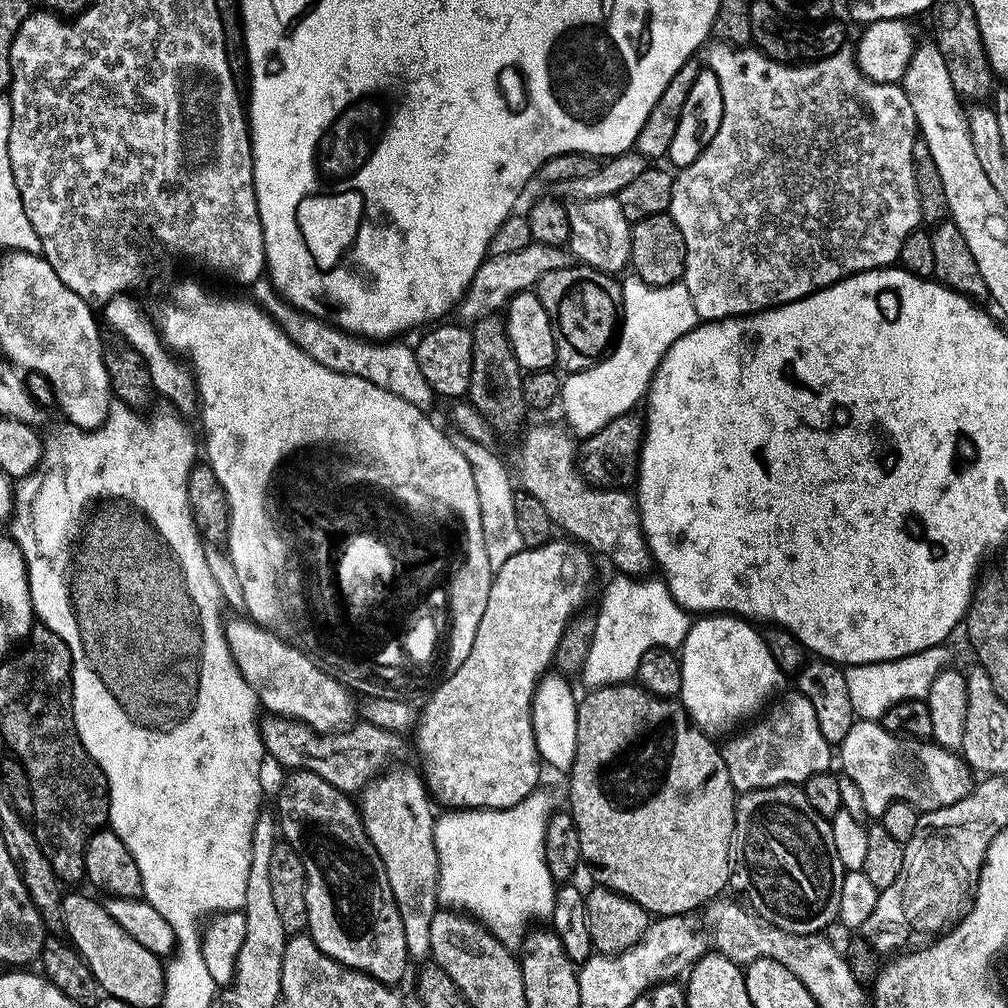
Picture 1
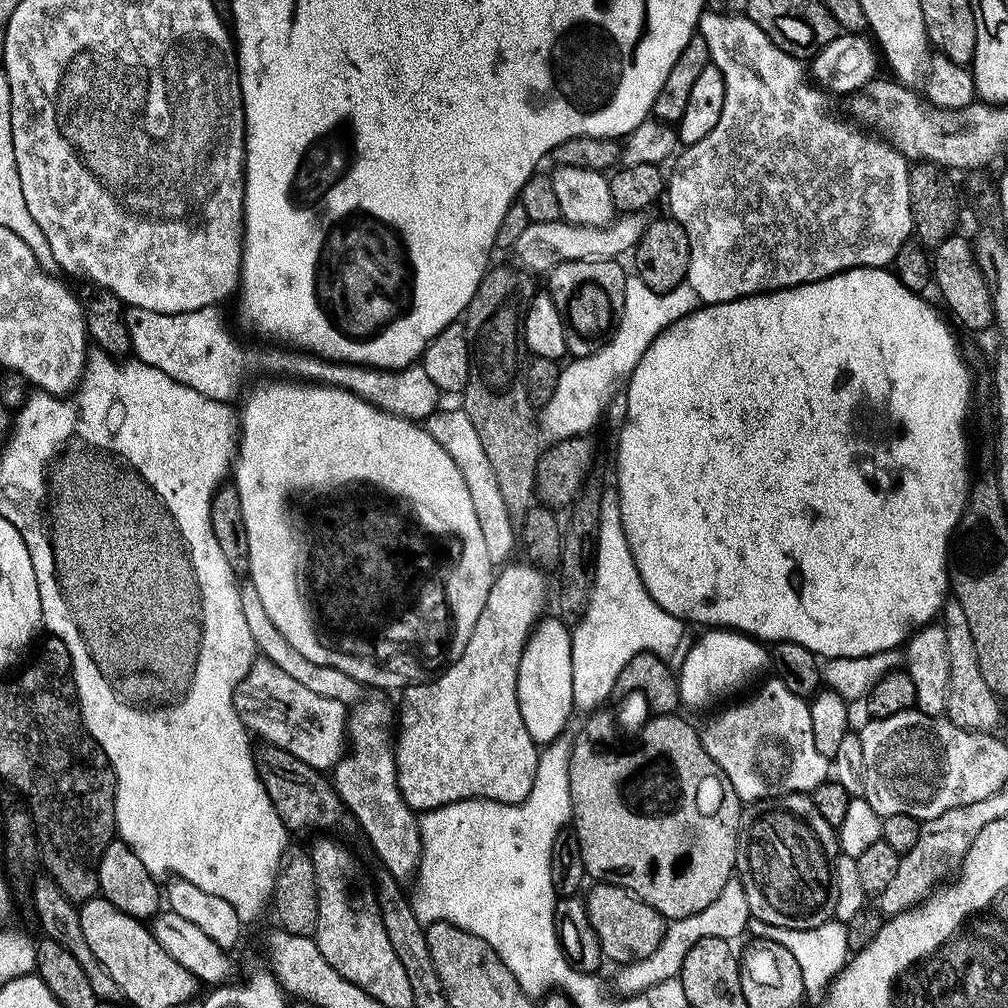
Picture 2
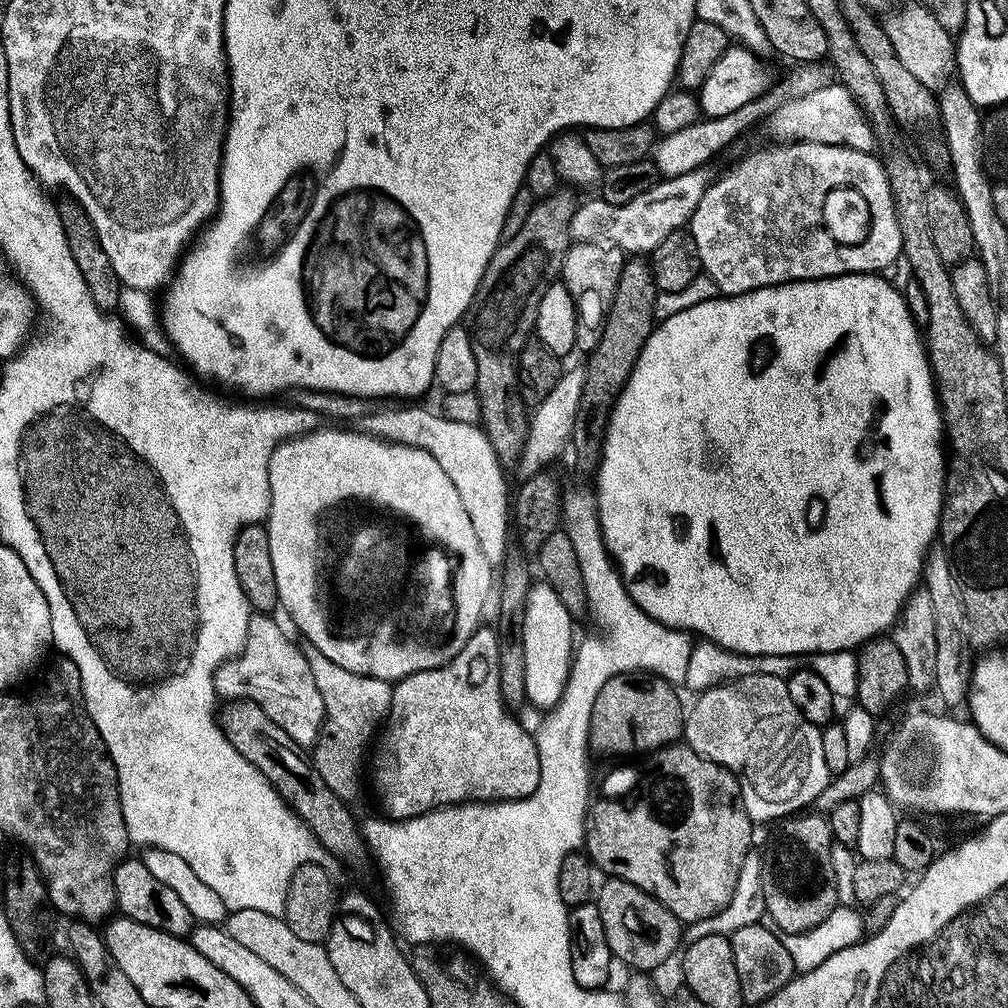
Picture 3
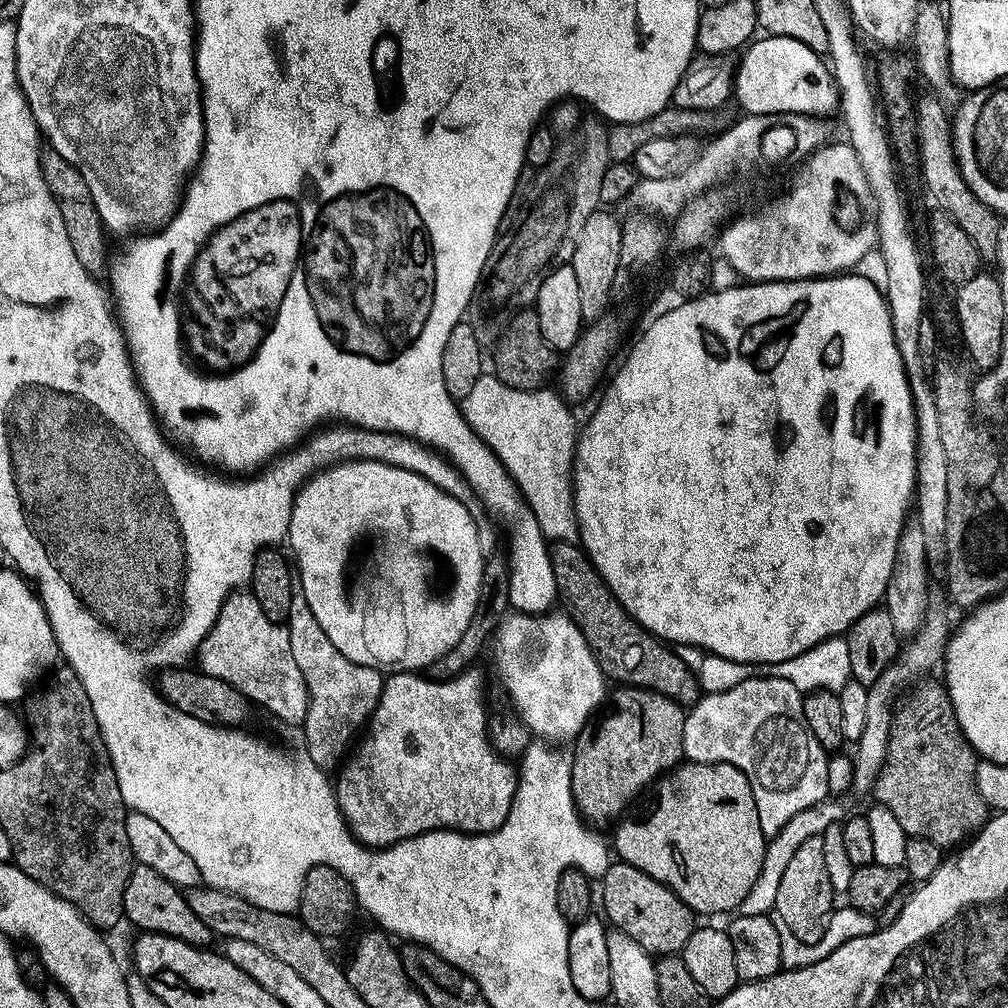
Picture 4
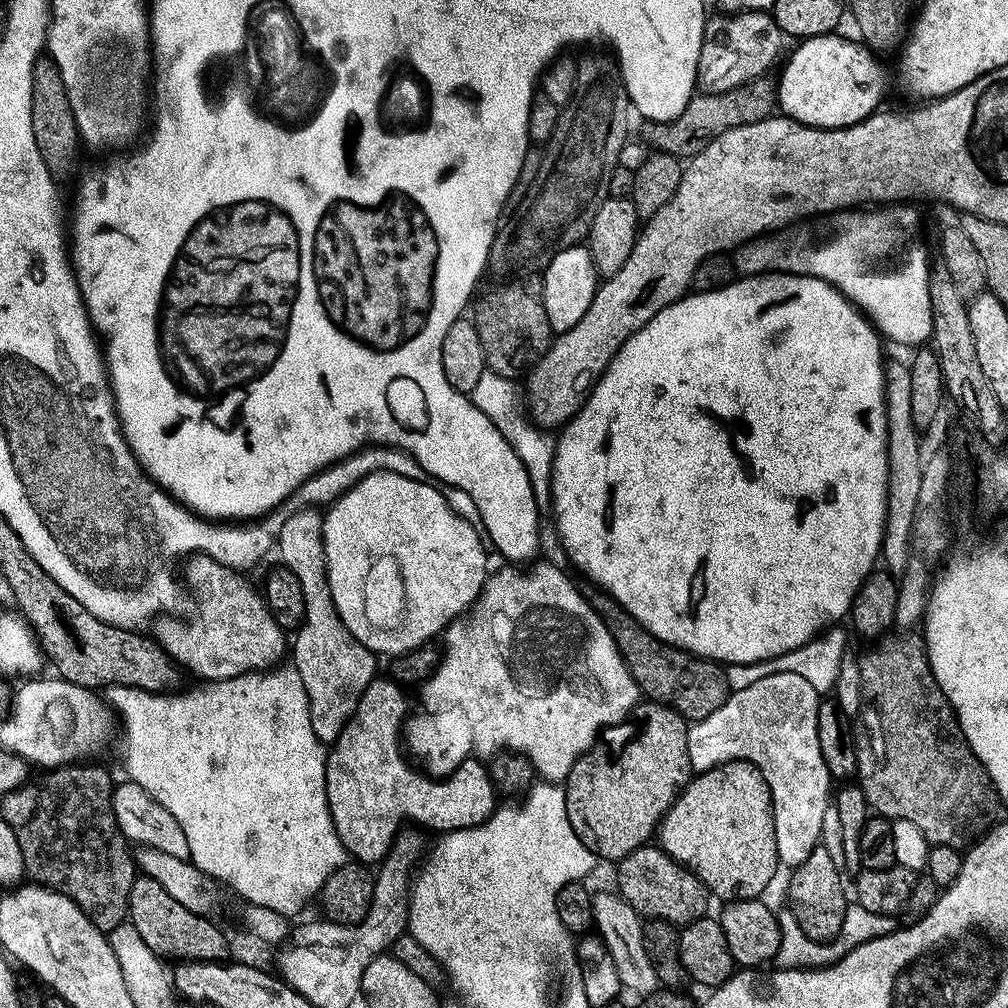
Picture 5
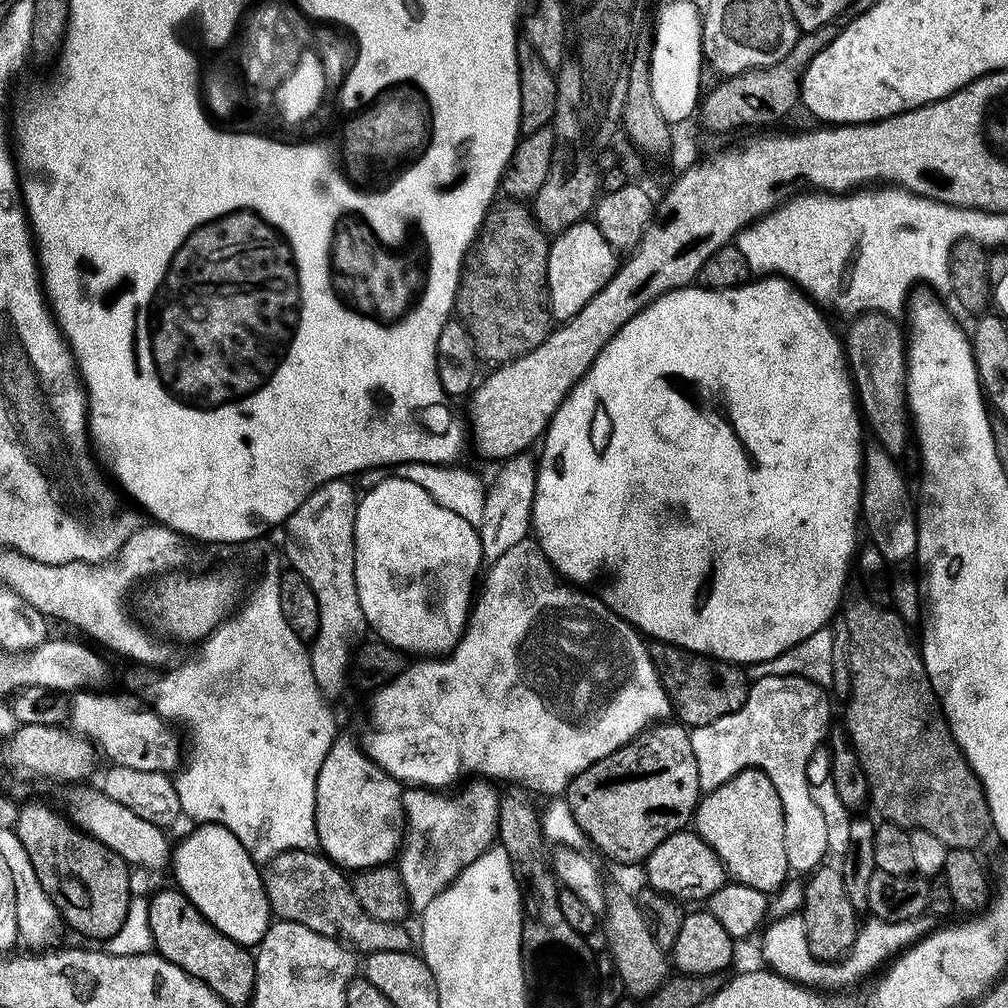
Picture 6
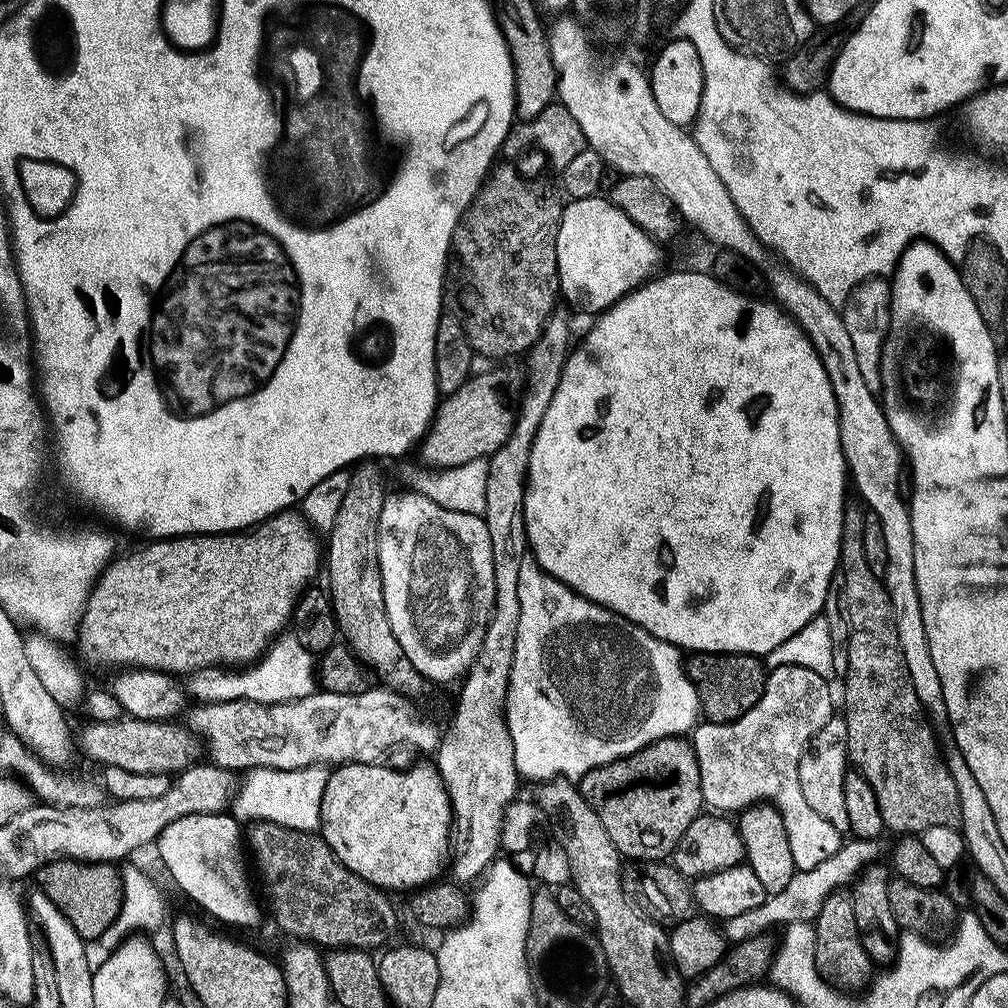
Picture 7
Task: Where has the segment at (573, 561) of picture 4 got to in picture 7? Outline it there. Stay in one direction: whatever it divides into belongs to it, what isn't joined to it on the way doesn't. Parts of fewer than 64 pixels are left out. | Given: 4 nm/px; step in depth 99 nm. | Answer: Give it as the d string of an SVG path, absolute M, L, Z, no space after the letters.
M701 653L686 662L688 677L699 690L703 713L715 724L731 724L748 713L764 693L766 670L757 657L743 653Z

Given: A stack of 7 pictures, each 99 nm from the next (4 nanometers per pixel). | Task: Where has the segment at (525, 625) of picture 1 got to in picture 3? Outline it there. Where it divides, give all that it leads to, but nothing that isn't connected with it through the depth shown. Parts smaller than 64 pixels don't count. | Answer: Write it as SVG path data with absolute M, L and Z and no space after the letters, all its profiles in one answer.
M485 626L477 627L476 631L473 632L472 637L466 642L466 646L462 646L462 650L455 658L450 661L446 666L442 666L441 668L435 668L434 670L422 670L421 672L415 672L414 674L410 674L406 678L402 678L401 680L395 681L392 684L392 701L390 702L390 710L388 711L388 715L382 725L382 731L379 733L378 739L374 744L374 751L370 756L370 764L372 760L372 788L376 791L376 800L378 803L384 807L383 815L385 817L394 819L394 820L409 820L410 818L414 818L415 816L421 816L422 814L426 814L427 812L433 812L436 808L446 808L449 804L467 804L469 802L503 802L506 800L521 800L522 798L526 798L530 794L534 794L534 790L538 788L538 774L540 773L540 767L538 766L538 750L536 749L536 741L534 739L533 733L531 731L528 732L523 728L522 725L519 724L518 721L515 720L513 713L509 711L506 707L504 699L502 698L502 694L500 693L500 683L498 682L498 670L500 667L498 666L498 654L500 653L500 636L497 635L495 631L492 632L488 628L484 628Z

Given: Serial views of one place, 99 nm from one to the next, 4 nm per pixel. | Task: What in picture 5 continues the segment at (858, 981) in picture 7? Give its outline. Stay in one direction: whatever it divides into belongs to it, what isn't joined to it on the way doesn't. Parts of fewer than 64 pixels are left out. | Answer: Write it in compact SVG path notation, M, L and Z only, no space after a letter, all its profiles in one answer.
M821 846L806 858L797 868L791 869L792 881L788 884L787 907L791 908L794 918L798 918L798 926L811 940L827 942L842 930L844 915L848 909L849 897L844 897L844 884L840 881L841 869L836 868L833 859Z

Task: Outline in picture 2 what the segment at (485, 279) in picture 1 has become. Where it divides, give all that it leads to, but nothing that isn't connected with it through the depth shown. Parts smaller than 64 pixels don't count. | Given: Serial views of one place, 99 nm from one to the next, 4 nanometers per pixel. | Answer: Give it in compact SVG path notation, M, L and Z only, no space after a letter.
M620 214L612 223L604 227L588 227L570 224L561 218L554 222L528 223L526 230L518 237L518 242L510 249L516 255L517 269L528 274L547 274L562 262L598 262L599 260L616 260L623 252L631 253L644 234L646 220L640 214Z

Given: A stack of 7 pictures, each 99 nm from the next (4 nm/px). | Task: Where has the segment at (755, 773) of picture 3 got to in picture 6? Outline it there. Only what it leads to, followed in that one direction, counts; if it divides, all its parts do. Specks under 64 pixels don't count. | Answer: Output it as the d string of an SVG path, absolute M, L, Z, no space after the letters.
M767 676L761 680L751 681L751 688L746 702L736 713L726 714L725 717L720 717L717 721L710 722L709 725L691 729L694 759L698 761L698 782L705 793L712 792L718 786L722 786L727 780L737 776L744 768L760 768L770 778L770 782L774 782L774 790L778 790L778 798L782 798L782 810L784 811L784 821L786 822L786 862L793 873L811 873L813 870L821 867L825 863L824 856L827 857L829 855L825 819L817 803L814 802L814 798L810 794L810 786L808 785L808 777L810 775L808 763L811 762L812 755L815 754L816 747L820 744L820 739L823 736L825 739L826 733L830 728L830 723L828 724L828 700L824 696L827 696L825 689L821 688L819 684L803 680L800 676Z

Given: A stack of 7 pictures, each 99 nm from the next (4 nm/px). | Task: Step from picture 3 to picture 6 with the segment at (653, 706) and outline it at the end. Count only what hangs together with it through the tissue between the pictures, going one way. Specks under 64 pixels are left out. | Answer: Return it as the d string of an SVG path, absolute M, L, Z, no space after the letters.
M657 722L637 734L626 746L614 750L614 754L606 754L606 758L582 770L582 774L568 784L564 799L590 844L592 842L614 862L639 865L670 834L689 825L701 796L691 731L680 722Z

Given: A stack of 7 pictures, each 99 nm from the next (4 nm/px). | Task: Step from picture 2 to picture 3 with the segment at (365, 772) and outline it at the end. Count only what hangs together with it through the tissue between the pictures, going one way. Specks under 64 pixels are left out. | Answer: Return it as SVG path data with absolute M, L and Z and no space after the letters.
M308 646L302 653L314 678L314 686L318 686L318 694L322 694L324 707L320 737L310 748L312 765L318 770L318 778L322 778L340 800L352 802L360 792L360 763L363 760L365 763L366 753L390 710L392 684L382 678L342 670L342 666L330 662L317 648Z

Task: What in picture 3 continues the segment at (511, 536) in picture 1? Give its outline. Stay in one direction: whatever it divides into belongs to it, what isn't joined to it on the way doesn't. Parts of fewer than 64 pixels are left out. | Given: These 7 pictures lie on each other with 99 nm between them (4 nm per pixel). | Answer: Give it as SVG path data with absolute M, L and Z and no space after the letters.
M475 391L463 392L462 394L443 393L440 408L444 416L431 412L428 408L390 408L388 410L369 410L363 412L354 420L355 427L361 432L368 433L375 440L385 440L391 444L410 446L418 450L426 450L438 466L446 473L446 478L454 482L454 490L458 490L458 498L462 498L462 506L466 506L466 514L470 514L470 522L474 525L474 534L478 534L478 546L486 562L493 568L499 569L504 563L504 558L509 551L507 544L510 540L510 488L504 482L504 474L499 459L490 446L488 436L480 425L480 400Z

